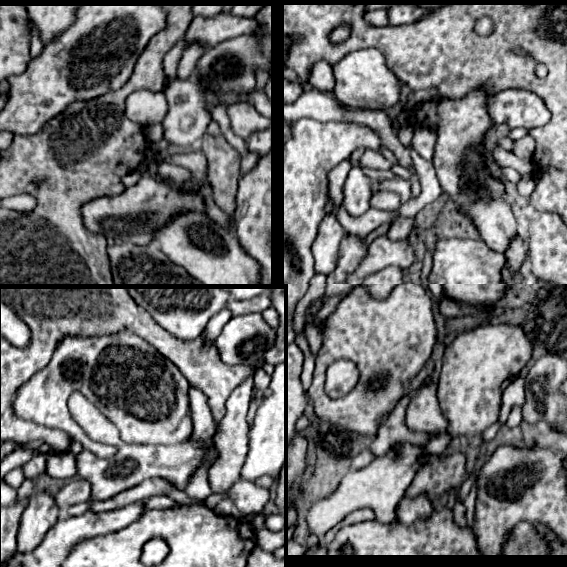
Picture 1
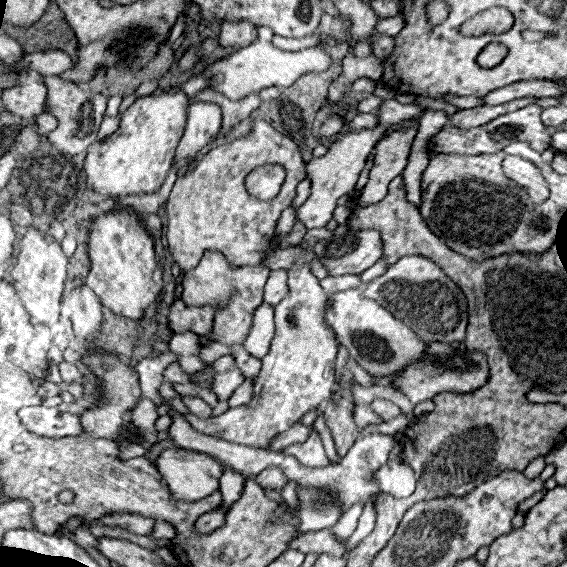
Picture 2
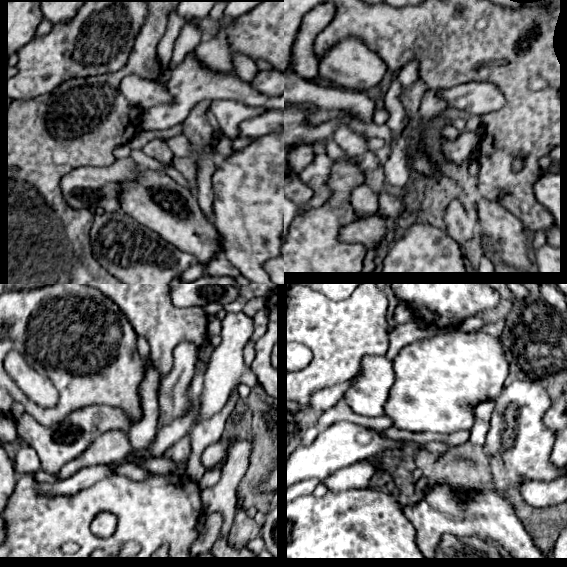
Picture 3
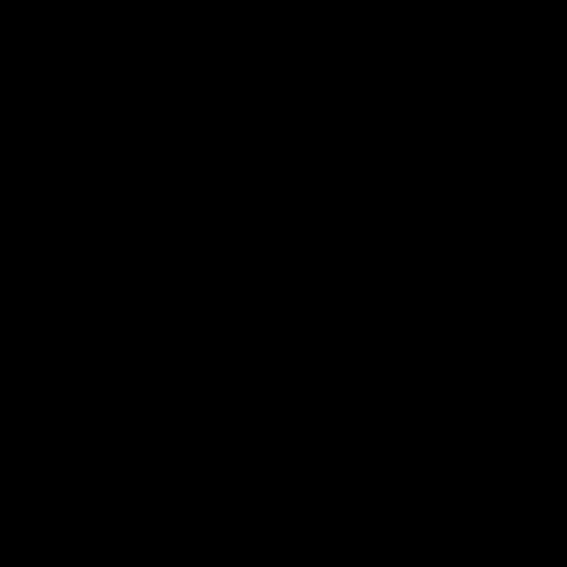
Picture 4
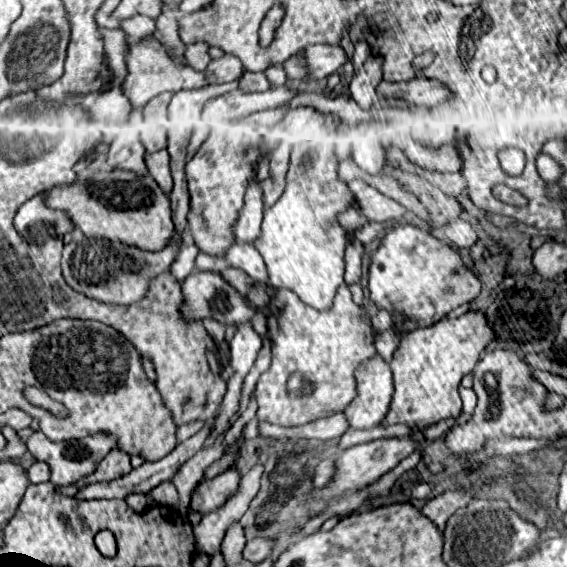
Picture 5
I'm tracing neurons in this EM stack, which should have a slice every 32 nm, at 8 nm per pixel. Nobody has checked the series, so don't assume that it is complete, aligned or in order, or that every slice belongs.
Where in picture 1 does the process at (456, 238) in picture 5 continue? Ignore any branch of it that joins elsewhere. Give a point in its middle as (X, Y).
(460, 124)

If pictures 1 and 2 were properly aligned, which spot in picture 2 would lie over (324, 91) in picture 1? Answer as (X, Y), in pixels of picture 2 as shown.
(236, 473)

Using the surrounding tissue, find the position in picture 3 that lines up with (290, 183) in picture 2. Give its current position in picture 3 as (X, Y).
(263, 355)

